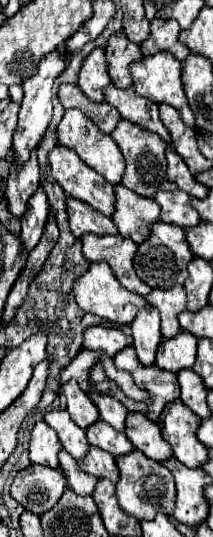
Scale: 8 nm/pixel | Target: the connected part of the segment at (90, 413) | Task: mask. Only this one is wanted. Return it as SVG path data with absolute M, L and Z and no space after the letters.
M71 379L63 385L63 395L67 399L67 411L71 415L71 419L81 427L87 429L89 425L93 425L99 419L99 409L97 405L89 399L89 395L85 391L79 389L77 381Z

